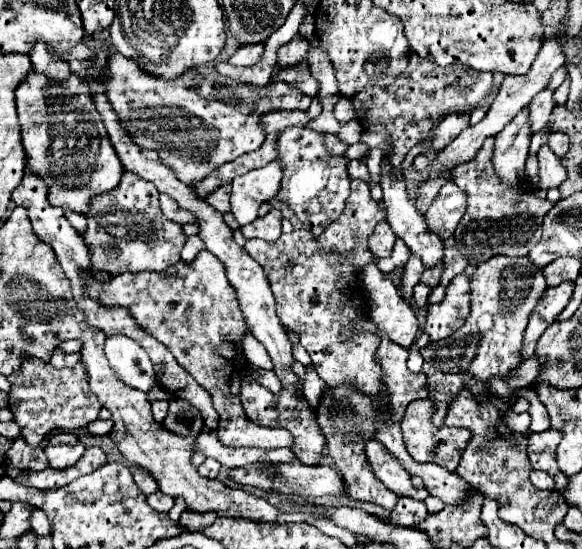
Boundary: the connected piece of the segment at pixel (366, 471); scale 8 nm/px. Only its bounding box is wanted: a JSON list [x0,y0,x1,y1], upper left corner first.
[316,385,398,509]

